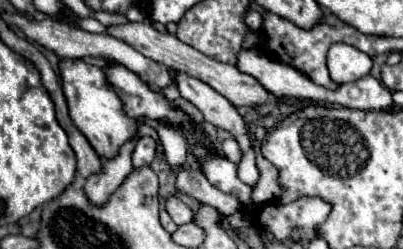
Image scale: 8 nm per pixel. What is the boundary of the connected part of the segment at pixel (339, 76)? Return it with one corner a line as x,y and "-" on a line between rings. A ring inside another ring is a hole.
332,44
328,50
328,68
332,80
338,84
356,82
370,74
372,70
372,58
348,44

